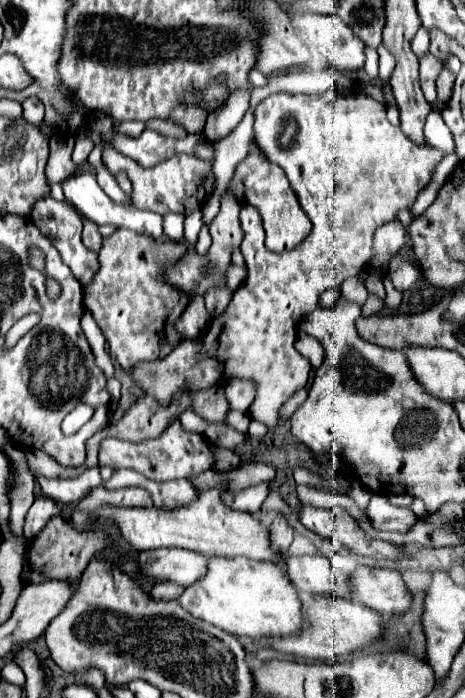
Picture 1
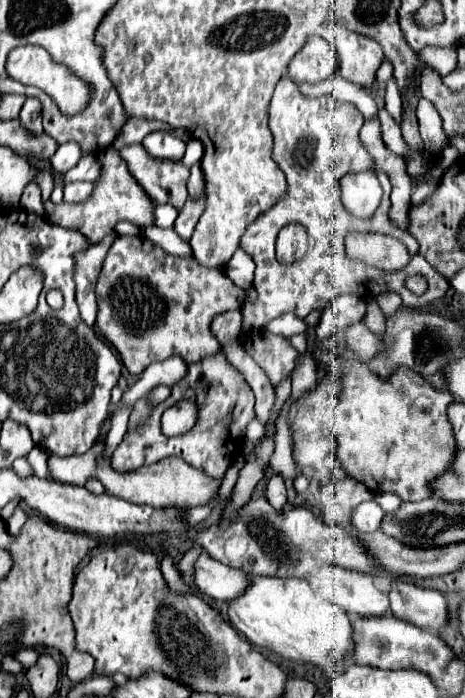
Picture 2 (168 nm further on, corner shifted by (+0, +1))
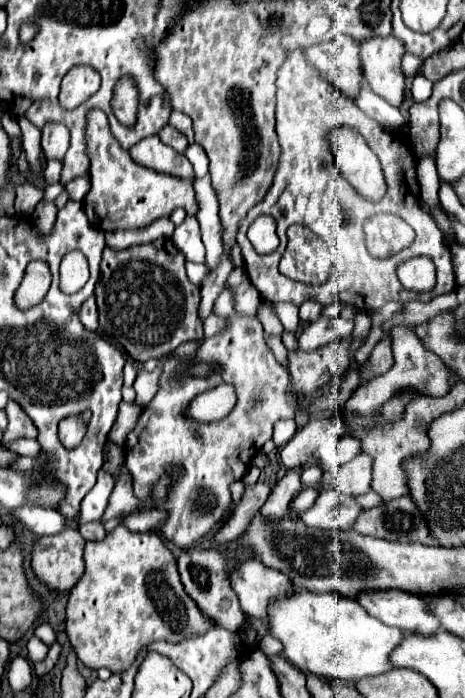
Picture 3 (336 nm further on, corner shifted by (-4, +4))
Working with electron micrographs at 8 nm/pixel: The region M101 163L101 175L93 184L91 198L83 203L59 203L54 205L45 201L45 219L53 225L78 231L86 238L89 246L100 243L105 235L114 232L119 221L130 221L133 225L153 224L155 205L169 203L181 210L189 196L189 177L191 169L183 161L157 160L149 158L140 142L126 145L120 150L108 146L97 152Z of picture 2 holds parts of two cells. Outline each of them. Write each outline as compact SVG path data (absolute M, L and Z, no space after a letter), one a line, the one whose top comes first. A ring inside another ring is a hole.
M140 142L121 147L118 153L126 163L130 176L134 178L155 205L169 203L176 209L181 210L187 200L186 198L189 196L188 182L191 175L191 169L182 160L169 161L149 158Z
M108 146L97 154L101 163L101 175L96 184L93 184L91 198L78 204L59 203L60 205L54 205L50 200L45 201L45 219L53 225L78 231L86 238L89 246L100 243L105 235L113 233L114 226L119 221L130 221L138 227L152 225L153 208L155 208L155 203L130 176L126 163L121 159L118 150Z

